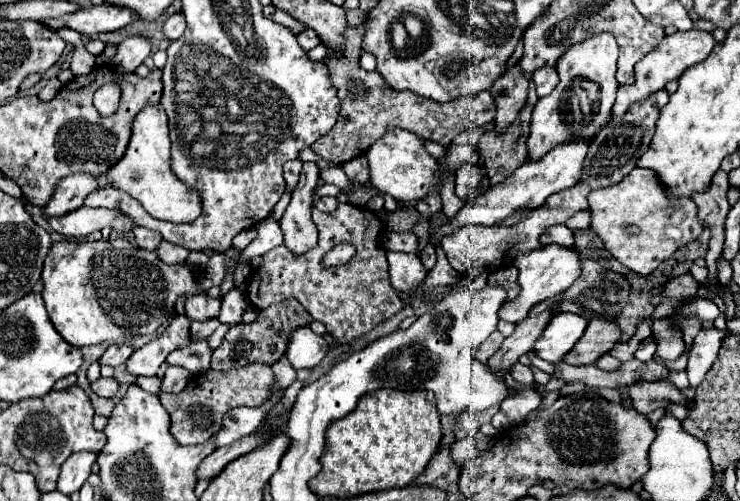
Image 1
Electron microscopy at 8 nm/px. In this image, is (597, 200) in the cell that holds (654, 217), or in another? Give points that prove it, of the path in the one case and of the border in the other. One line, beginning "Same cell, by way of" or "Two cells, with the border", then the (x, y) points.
Same cell, by way of (647, 223)

